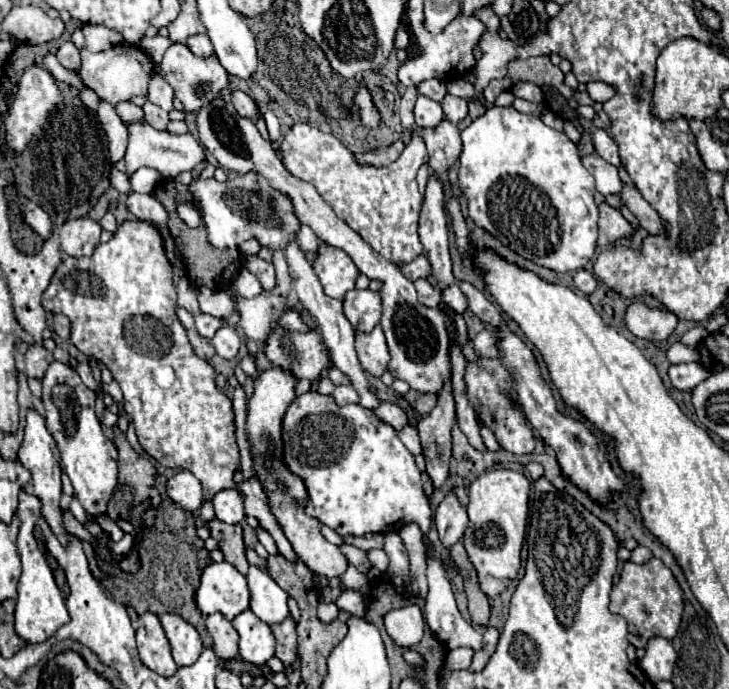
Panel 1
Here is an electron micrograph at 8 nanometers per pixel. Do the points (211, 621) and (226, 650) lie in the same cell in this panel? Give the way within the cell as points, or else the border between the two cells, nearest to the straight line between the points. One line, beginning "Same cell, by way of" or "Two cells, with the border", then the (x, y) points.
Same cell, by way of (221, 634)

